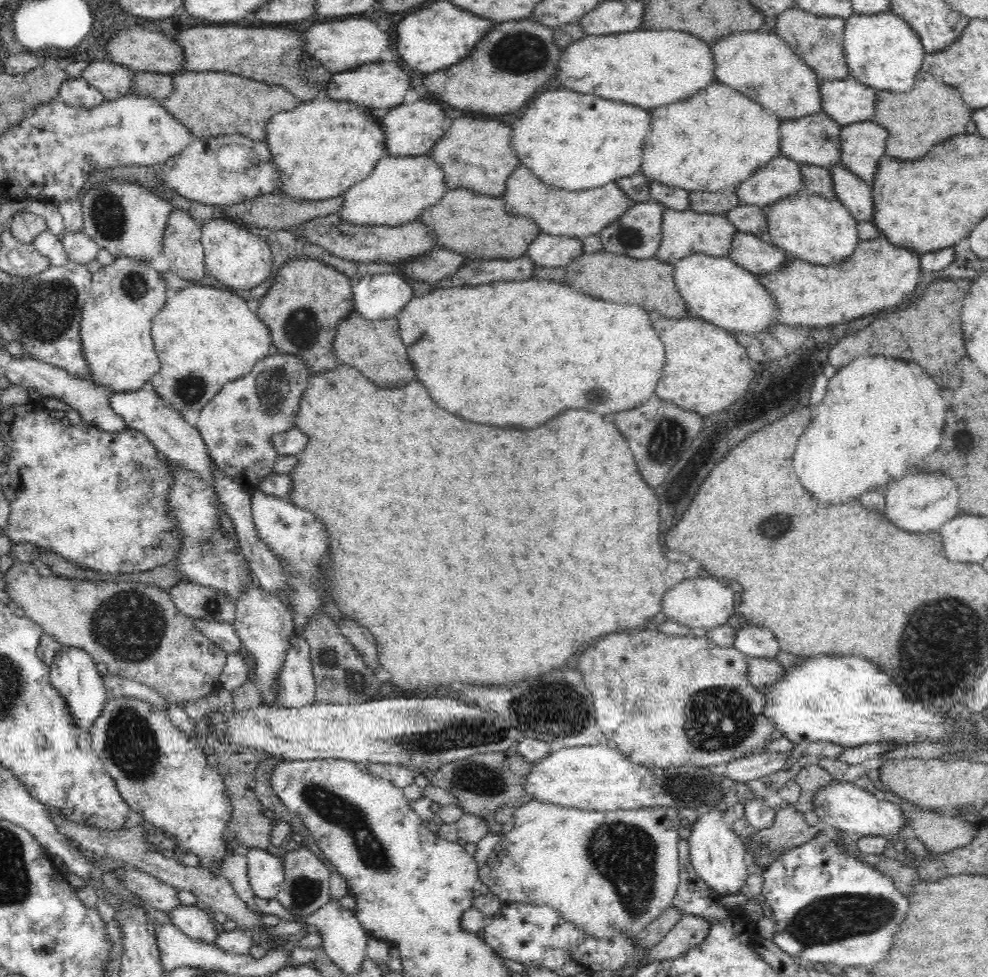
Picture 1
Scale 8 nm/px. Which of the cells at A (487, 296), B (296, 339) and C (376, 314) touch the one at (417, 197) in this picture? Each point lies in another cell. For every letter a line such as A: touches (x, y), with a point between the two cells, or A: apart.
A: apart
B: apart
C: apart

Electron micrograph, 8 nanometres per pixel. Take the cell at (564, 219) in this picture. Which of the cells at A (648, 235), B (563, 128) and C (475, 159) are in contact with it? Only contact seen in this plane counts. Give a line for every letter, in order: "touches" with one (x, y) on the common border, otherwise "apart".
A: touches (615, 218)
B: touches (558, 187)
C: touches (506, 180)

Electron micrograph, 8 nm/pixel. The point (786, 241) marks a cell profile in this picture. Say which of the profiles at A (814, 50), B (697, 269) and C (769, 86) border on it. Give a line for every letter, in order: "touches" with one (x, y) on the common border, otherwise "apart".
A: apart
B: apart
C: apart

